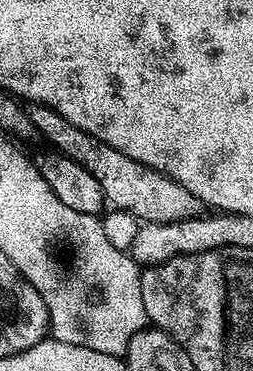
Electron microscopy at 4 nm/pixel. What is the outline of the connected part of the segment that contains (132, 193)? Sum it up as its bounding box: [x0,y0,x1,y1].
[27,104,203,222]

